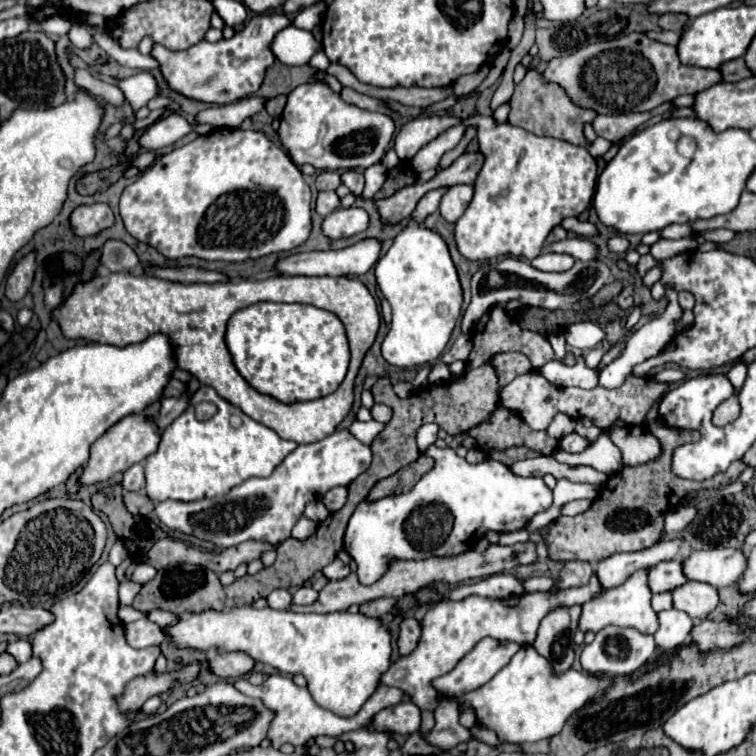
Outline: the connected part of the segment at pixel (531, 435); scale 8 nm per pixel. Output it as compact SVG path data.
M502 405L486 421L474 425L468 435L476 439L478 449L484 453L490 453L490 449L508 449L512 445L526 445L540 453L552 453L558 447L558 441L546 431L530 429L514 411Z

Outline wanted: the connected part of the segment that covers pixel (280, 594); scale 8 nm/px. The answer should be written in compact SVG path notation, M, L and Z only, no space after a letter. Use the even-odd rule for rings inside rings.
M276 589L268 595L268 607L272 609L290 609L292 607L292 595L288 589Z

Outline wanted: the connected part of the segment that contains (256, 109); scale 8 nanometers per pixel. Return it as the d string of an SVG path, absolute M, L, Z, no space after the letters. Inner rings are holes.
M252 95L252 97L240 99L240 101L230 103L230 105L210 107L210 109L204 109L202 113L198 113L198 115L196 115L196 121L198 121L198 123L208 123L208 125L214 125L214 127L234 129L234 127L238 127L246 117L252 117L252 115L260 113L260 111L266 107L266 101L268 101L268 99L264 99L264 97Z

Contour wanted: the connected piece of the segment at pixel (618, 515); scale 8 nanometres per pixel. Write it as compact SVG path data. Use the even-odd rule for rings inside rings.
M654 423L650 433L660 439L662 443L662 457L658 461L650 461L648 465L640 467L624 467L614 475L614 487L604 487L600 497L594 499L592 507L578 515L578 517L558 517L550 525L538 529L548 547L548 557L552 561L588 561L596 563L612 553L622 551L640 551L656 545L664 535L664 515L668 509L680 503L680 499L696 493L700 489L718 489L720 485L732 483L744 469L742 461L734 461L728 471L714 475L706 481L686 481L672 473L672 463L666 463L666 457L672 457L674 449L694 439L694 431L678 431L668 429L662 423ZM658 491L660 491L660 505L658 505Z

